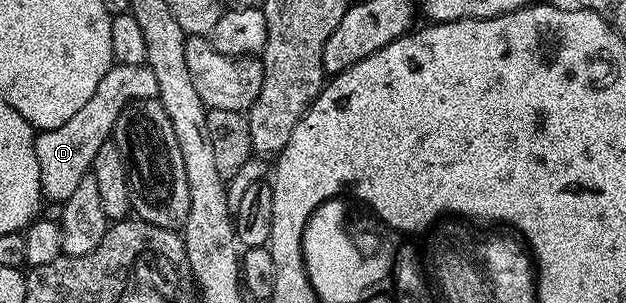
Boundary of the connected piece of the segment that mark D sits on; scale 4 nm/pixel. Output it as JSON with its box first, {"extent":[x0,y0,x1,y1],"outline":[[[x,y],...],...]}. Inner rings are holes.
{"extent":[35,63,159,201],"outline":[[[115,63],[101,77],[93,97],[65,121],[57,129],[39,131],[35,136],[37,149],[37,165],[41,165],[41,185],[43,194],[48,200],[62,201],[73,197],[77,185],[81,185],[81,177],[89,174],[93,165],[93,157],[97,157],[97,149],[105,145],[115,134],[117,117],[127,108],[133,99],[154,99],[159,94],[157,77],[153,69],[146,65],[121,65]]]}

